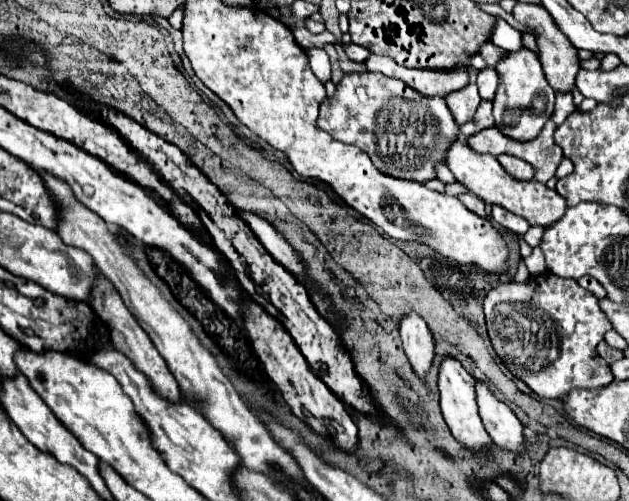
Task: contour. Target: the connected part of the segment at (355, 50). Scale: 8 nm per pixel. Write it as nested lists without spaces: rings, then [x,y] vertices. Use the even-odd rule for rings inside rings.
[[[338,41],[338,45],[342,45],[342,49],[346,51],[348,59],[352,59],[352,61],[358,61],[358,63],[362,63],[362,61],[364,61],[364,59],[370,55],[366,49],[362,49],[362,47],[354,45],[354,43],[348,43],[348,45],[344,45],[342,41]]]

